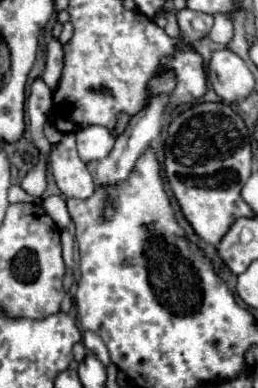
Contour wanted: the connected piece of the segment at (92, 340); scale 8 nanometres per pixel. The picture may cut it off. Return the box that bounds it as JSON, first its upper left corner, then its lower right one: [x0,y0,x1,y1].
[82,331,111,365]

